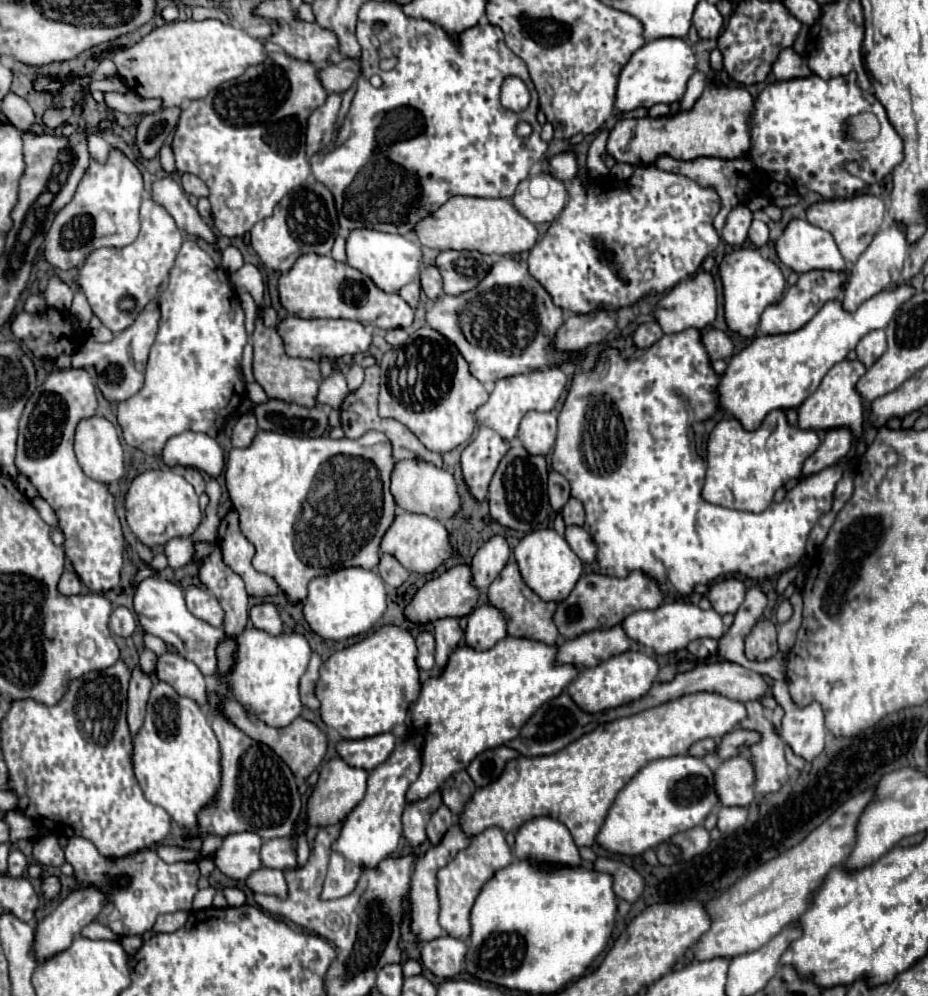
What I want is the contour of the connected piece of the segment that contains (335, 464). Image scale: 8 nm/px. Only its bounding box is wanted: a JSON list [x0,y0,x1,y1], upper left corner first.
[225,430,395,602]

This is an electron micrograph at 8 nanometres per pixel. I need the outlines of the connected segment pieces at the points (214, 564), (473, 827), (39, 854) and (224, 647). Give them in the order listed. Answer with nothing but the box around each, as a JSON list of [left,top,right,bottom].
[[199,546,249,636],[457,692,745,846],[33,836,65,866],[217,640,235,672]]

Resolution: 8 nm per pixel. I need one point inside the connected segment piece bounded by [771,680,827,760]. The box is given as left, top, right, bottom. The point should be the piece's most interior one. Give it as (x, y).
(803, 731)

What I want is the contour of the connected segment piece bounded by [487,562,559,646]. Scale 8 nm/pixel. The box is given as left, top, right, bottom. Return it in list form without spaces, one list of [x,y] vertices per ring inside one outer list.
[[[509,562],[495,582],[487,588],[487,598],[491,606],[497,606],[507,620],[507,634],[515,638],[535,638],[535,642],[547,642],[547,646],[555,646],[559,642],[559,632],[553,624],[553,612],[557,602],[539,600],[521,580],[519,568],[515,562]]]

